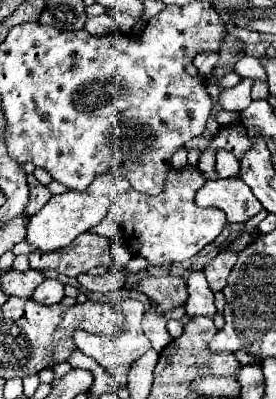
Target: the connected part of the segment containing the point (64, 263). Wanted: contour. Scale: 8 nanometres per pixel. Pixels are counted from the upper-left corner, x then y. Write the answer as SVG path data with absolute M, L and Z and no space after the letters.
M92 232L80 234L80 238L76 238L72 246L66 246L64 250L54 250L48 254L34 250L28 254L28 260L30 268L56 270L58 274L66 276L86 274L94 266L114 266L114 260L110 258L110 240Z

